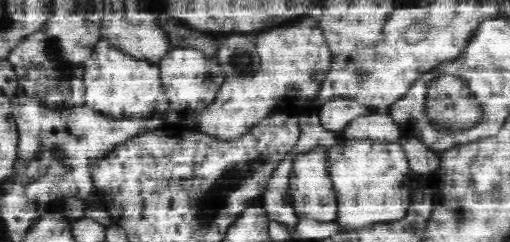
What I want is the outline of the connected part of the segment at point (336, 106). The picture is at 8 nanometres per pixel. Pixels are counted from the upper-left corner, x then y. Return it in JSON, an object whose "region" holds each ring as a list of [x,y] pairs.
{"region":[[[337,97],[321,105],[317,113],[323,129],[342,133],[349,120],[359,115],[368,115],[372,111],[373,107],[369,105],[359,104],[351,98]]]}

